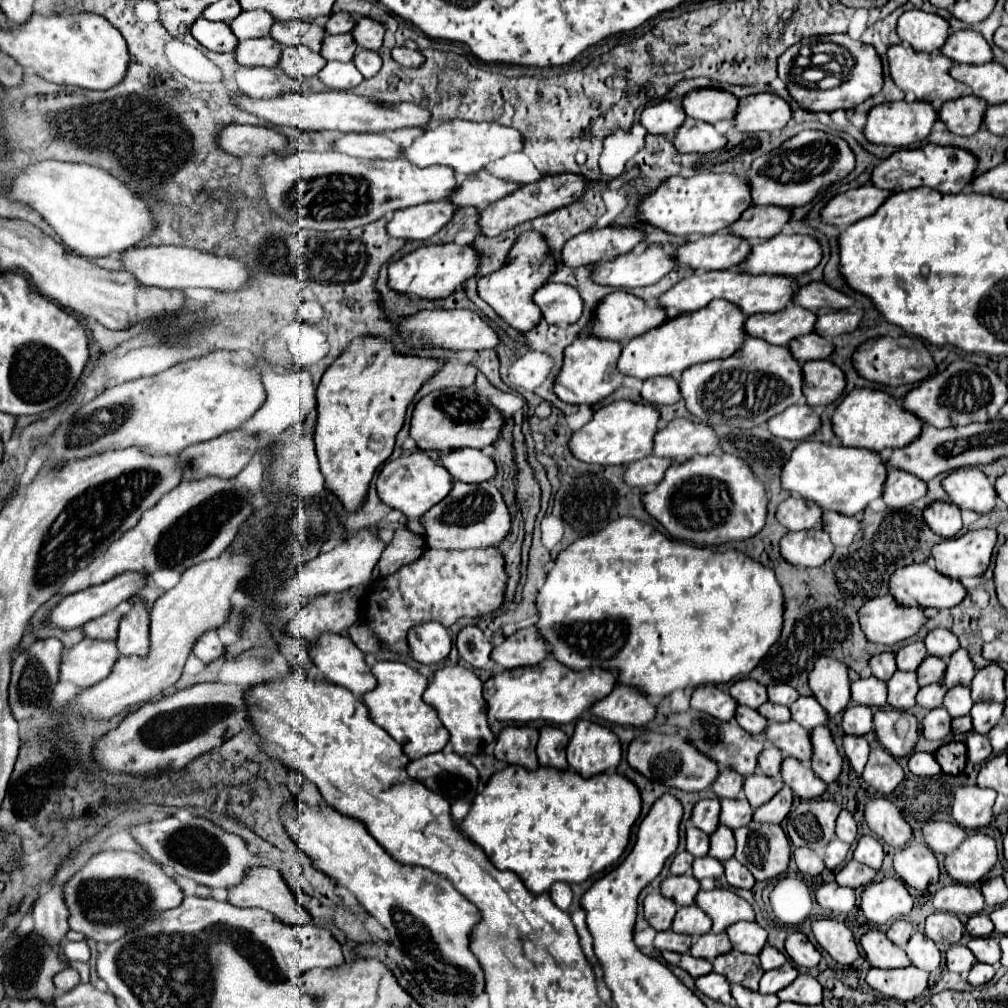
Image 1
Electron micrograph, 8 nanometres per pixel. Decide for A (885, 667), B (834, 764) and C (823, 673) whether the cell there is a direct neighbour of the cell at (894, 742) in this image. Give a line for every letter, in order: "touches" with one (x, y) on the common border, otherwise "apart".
A: apart
B: apart
C: apart

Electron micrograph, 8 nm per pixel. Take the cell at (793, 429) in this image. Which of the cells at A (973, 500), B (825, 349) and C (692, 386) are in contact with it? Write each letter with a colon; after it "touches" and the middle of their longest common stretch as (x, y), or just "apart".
A: apart
B: apart
C: touches (783, 411)

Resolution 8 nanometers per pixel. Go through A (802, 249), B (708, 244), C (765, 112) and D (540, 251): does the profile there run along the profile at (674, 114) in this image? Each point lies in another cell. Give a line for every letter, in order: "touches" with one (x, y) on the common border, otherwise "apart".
A: apart
B: apart
C: apart
D: apart

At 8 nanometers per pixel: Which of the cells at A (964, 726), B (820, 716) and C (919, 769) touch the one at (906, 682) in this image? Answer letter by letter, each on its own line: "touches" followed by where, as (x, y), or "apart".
A: apart
B: apart
C: apart

